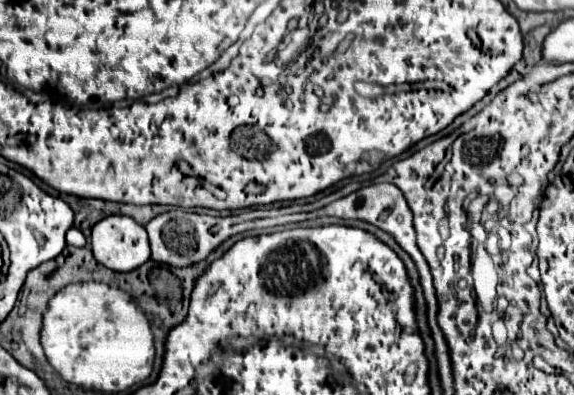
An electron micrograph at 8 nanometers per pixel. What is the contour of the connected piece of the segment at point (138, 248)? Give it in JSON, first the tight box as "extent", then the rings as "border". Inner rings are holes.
{"extent":[90,216,150,272],"border":[[[108,216],[108,218],[100,220],[92,228],[90,246],[92,246],[94,258],[114,272],[130,272],[130,270],[136,270],[138,266],[142,266],[146,260],[150,260],[148,234],[146,234],[144,226],[140,226],[138,222],[134,222],[128,216]]]}

